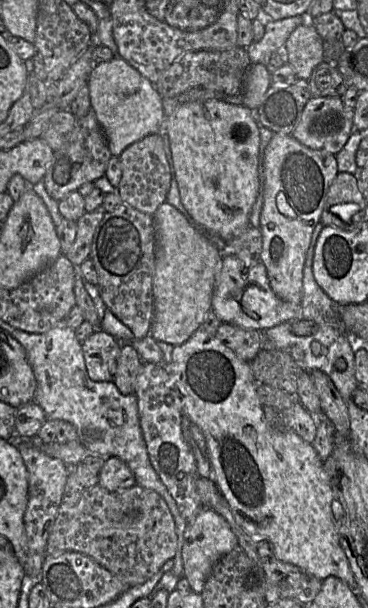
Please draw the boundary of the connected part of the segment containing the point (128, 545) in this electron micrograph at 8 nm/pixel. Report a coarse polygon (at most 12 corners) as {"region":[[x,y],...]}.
{"region":[[97,483],[61,503],[45,556],[80,552],[124,584],[176,547],[157,492]]}

